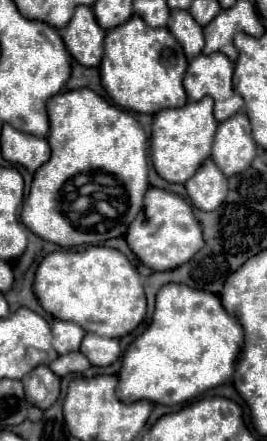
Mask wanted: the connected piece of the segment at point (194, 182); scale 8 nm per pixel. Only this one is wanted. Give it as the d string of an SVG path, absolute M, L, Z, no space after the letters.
M207 158L195 176L189 178L185 188L195 208L211 212L217 210L227 196L227 176L215 166L211 158Z

